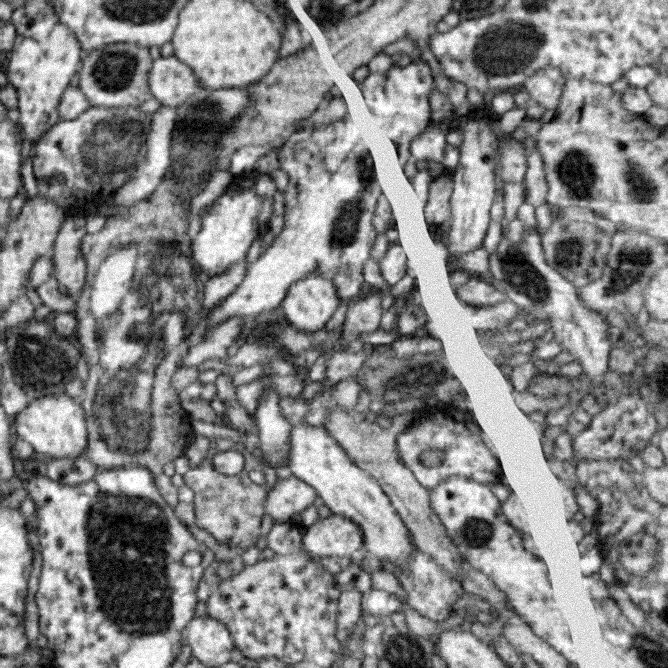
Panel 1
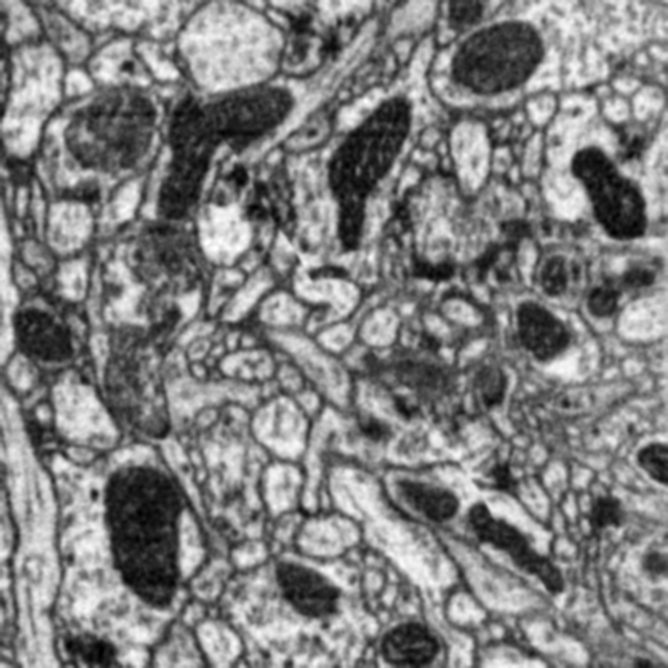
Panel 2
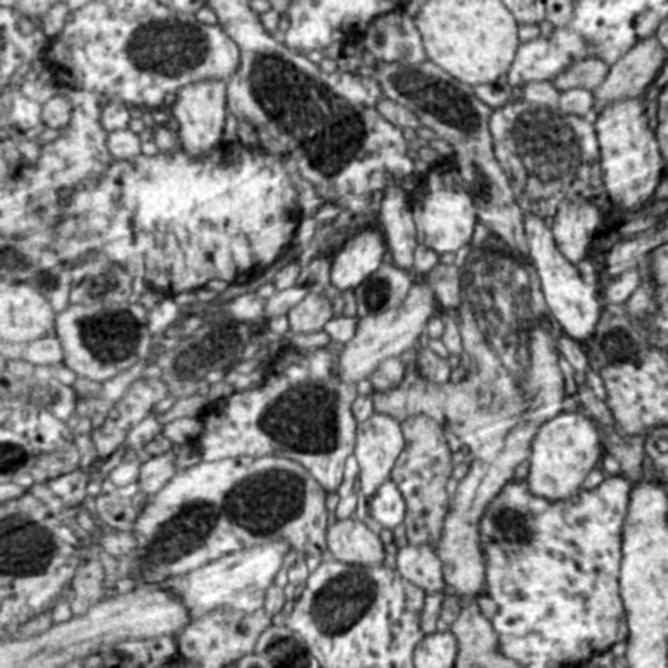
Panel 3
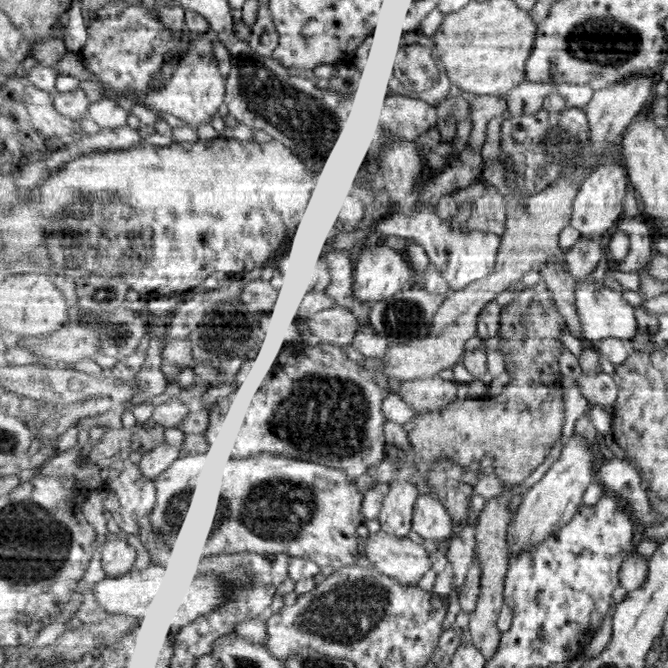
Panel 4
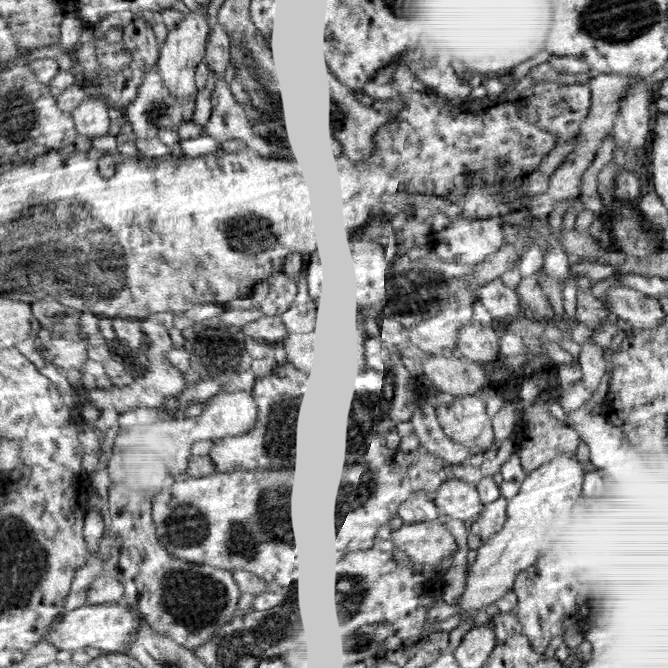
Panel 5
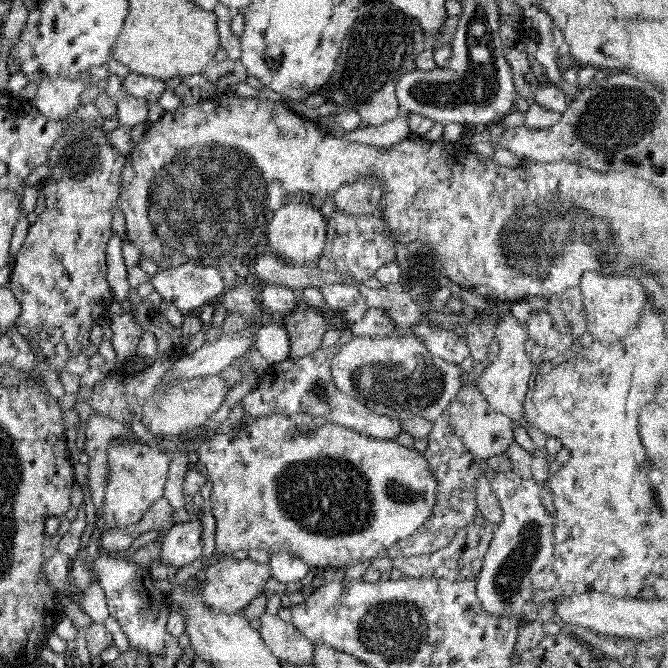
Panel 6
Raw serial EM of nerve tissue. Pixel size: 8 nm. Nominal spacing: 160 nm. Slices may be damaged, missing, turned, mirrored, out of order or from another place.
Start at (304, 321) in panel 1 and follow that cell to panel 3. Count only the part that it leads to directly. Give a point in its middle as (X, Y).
(360, 257)

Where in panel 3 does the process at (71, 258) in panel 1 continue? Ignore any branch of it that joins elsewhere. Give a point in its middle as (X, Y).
(574, 226)

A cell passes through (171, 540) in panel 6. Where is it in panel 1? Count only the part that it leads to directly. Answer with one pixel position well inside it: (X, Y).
(288, 496)

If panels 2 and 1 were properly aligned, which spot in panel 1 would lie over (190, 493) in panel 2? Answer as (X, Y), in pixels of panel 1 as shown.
(176, 519)

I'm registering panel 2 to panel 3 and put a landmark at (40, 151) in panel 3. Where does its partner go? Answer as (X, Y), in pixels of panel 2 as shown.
(618, 152)

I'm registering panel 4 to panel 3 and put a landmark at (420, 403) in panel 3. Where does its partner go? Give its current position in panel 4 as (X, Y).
(444, 422)

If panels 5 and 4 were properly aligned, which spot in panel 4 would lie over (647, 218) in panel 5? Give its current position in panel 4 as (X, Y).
(634, 238)

